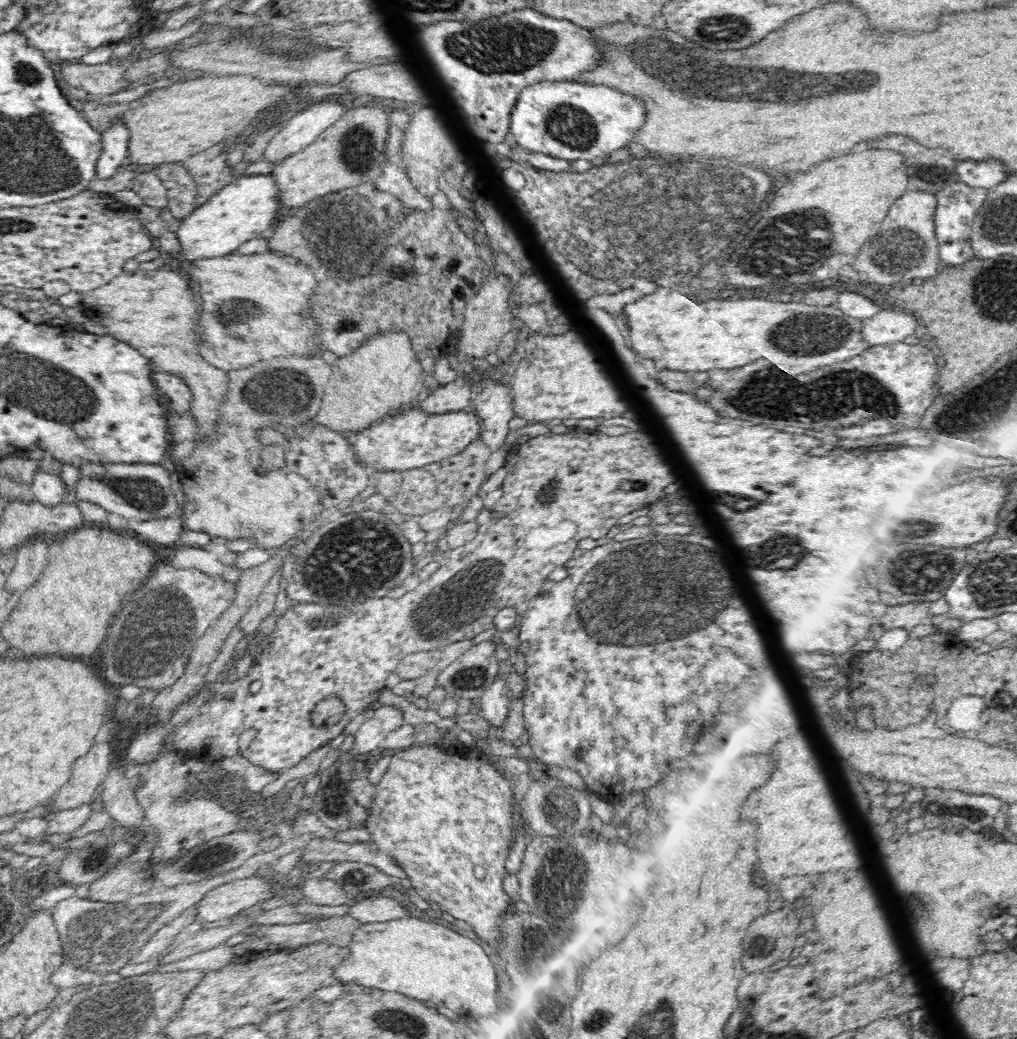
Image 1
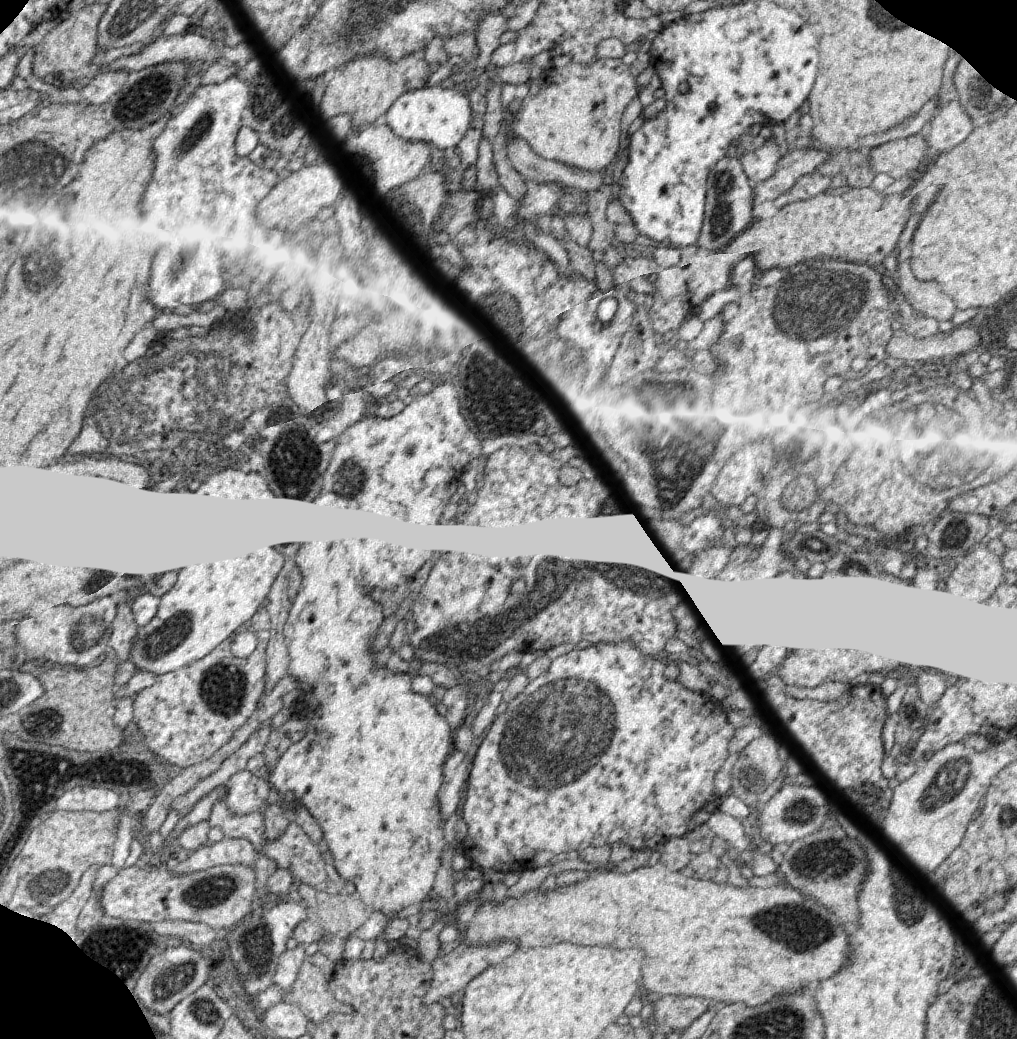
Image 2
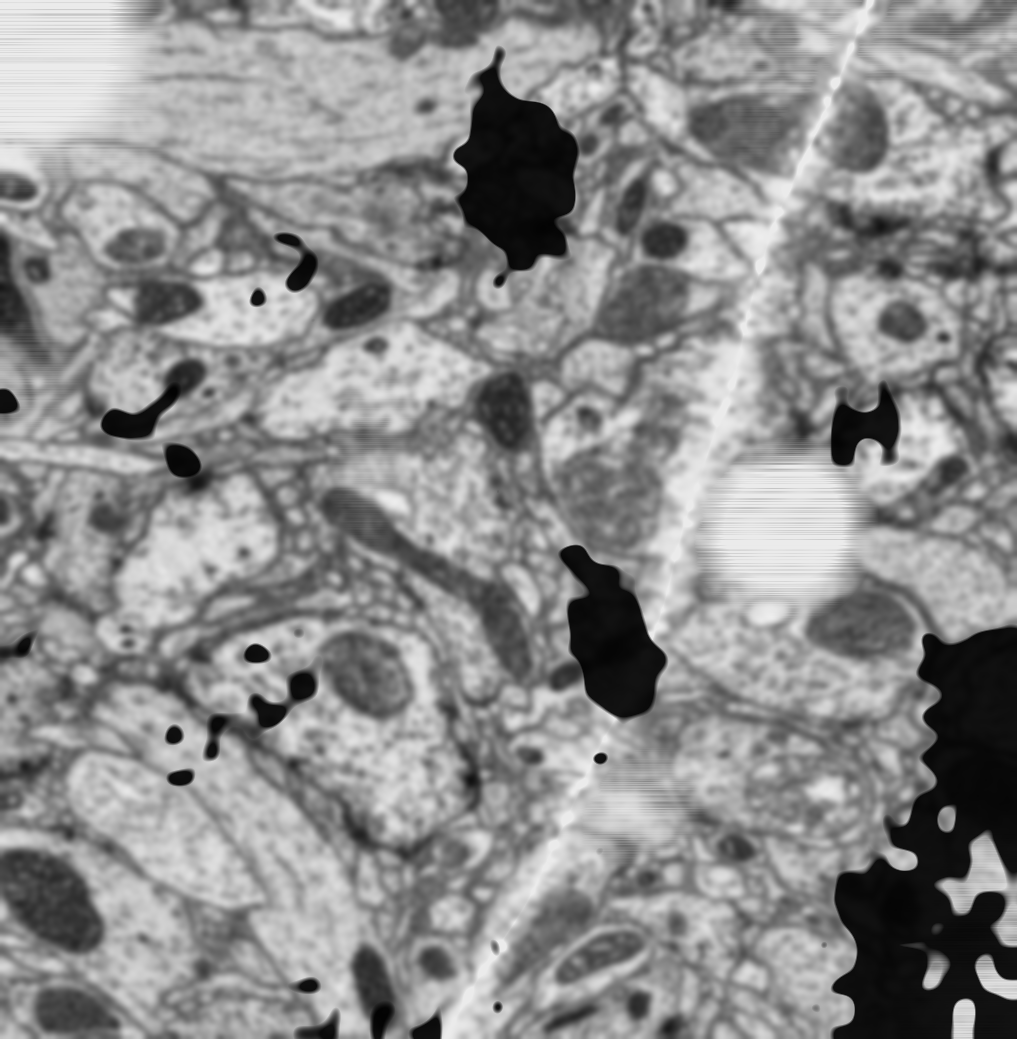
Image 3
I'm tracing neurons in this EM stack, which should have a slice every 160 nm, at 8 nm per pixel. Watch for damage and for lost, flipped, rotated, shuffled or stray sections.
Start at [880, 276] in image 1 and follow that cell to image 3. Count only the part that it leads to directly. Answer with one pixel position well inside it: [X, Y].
[125, 233]

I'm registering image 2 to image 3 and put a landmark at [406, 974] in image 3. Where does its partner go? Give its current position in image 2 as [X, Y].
[778, 888]

